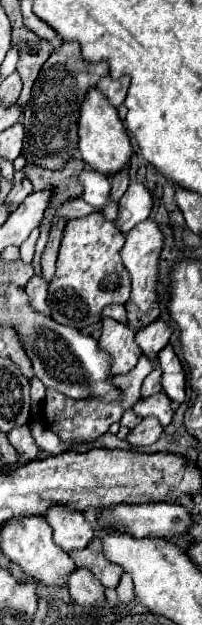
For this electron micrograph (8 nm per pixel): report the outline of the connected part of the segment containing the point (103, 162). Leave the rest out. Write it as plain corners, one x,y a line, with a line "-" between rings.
93,86
93,90
89,90
89,96
85,96
85,102
81,102
77,126
79,126
79,152
89,168
103,174
115,174
121,168
125,168
133,152
129,136
125,132
123,122
117,116
117,108
109,104
105,94
101,94
97,86

